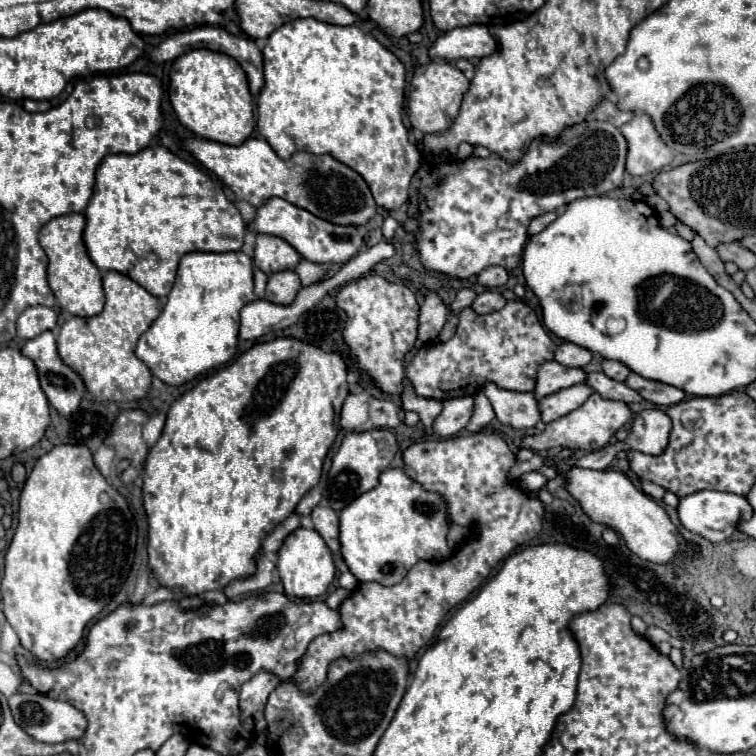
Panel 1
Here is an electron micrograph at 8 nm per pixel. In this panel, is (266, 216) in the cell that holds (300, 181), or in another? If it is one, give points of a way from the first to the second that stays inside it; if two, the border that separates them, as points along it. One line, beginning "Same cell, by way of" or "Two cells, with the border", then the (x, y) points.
Two cells, with the border (257, 208), (259, 205), (266, 203), (267, 199), (271, 199), (271, 197), (280, 197), (292, 203), (295, 207), (300, 207), (309, 212)

